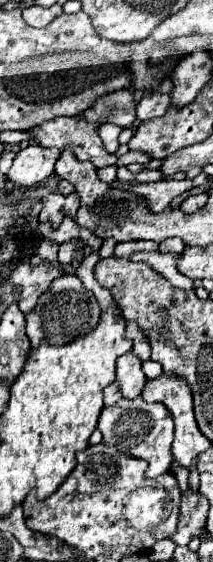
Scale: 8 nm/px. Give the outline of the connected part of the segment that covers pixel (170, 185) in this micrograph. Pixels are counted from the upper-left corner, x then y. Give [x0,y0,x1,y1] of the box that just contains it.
[111,179,193,213]

